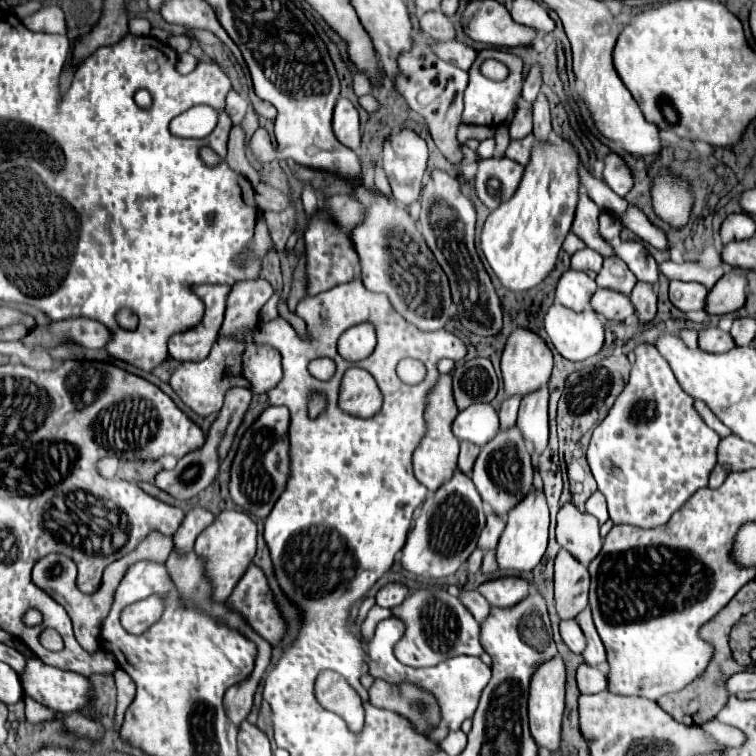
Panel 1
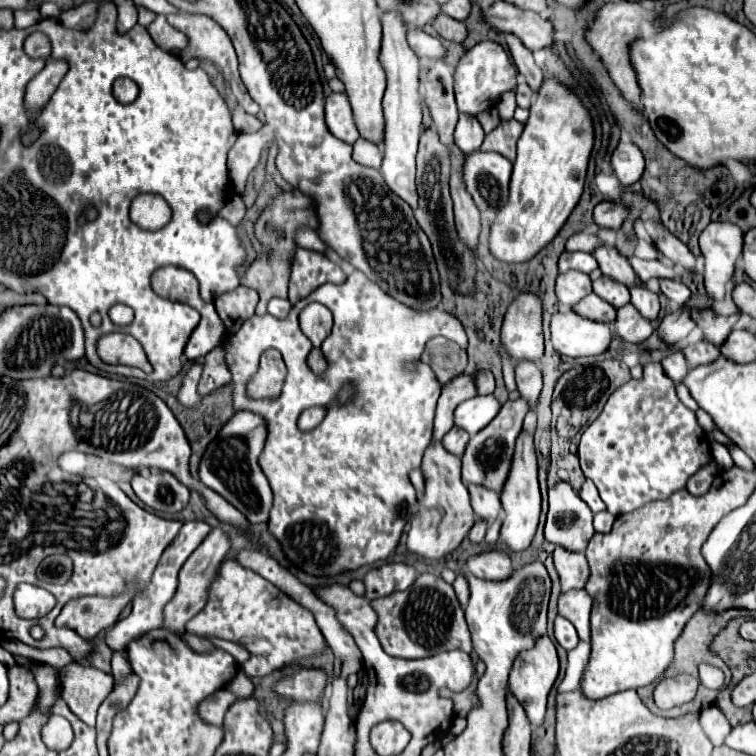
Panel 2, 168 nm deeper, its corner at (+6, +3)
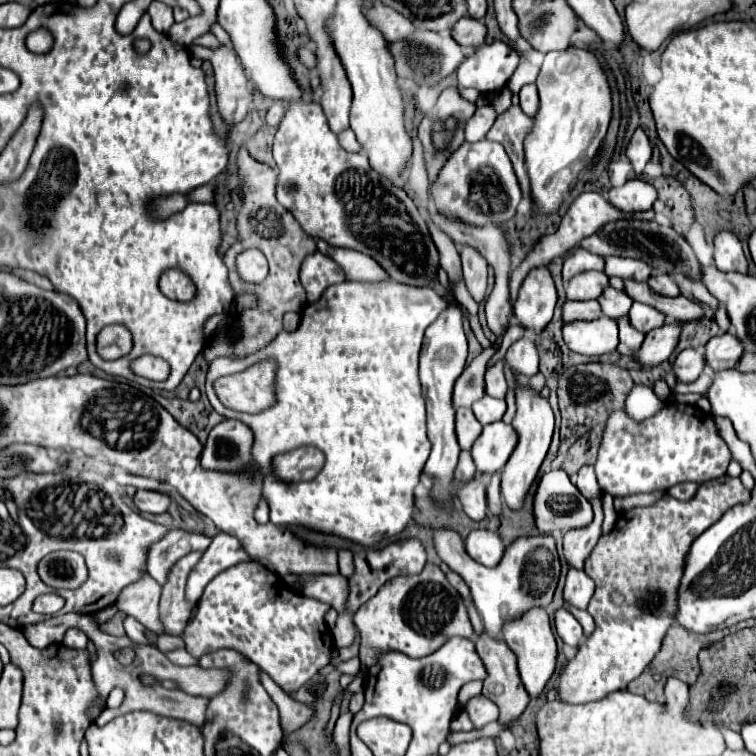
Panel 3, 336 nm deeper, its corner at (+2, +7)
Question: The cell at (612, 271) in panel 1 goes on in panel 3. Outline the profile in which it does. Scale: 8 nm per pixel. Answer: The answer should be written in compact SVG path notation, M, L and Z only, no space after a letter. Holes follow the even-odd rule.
M607 286L605 292L599 296L599 304L601 304L601 310L605 316L619 318L619 316L629 312L633 300L625 292L619 292L619 290Z

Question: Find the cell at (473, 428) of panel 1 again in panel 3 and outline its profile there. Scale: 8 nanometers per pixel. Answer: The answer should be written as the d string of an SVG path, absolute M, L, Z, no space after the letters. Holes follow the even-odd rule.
M485 394L481 400L473 402L473 414L482 426L499 421L507 410L506 401L503 398L493 398Z

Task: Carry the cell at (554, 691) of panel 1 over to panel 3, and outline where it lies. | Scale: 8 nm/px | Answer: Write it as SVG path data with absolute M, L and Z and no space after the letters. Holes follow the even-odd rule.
M533 608L521 620L513 620L513 624L511 622L505 624L503 640L517 656L517 668L525 690L529 692L531 698L539 698L557 666L557 642L555 642L547 612L543 608Z

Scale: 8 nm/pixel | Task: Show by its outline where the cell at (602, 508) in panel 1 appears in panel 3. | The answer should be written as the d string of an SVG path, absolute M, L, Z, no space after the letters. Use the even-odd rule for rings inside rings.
M583 466L581 470L579 470L579 474L577 474L577 488L579 488L579 492L587 498L587 500L593 500L593 496L597 496L597 498L601 498L601 488L599 488L599 484L597 484L597 480L595 480L595 472L593 472L593 466Z

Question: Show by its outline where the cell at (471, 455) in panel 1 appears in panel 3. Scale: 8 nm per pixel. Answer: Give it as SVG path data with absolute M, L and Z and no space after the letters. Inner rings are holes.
M459 408L457 410L455 432L457 432L457 442L459 442L461 450L471 450L473 442L481 434L481 428L483 426L477 422L477 418L471 412L471 408Z

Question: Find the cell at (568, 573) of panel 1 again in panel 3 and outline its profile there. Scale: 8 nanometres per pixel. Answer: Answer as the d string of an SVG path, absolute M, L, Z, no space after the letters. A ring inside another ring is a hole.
M593 500L595 518L587 528L571 530L563 538L563 554L571 568L583 568L589 552L595 548L599 536L601 536L601 522L603 522L603 510L601 500Z

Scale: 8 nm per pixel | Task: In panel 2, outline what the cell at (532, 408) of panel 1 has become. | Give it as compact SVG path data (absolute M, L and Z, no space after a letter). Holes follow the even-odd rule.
M521 360L515 366L515 382L517 382L517 390L521 392L521 396L527 398L529 404L533 406L541 394L541 388L543 388L539 366L535 362Z

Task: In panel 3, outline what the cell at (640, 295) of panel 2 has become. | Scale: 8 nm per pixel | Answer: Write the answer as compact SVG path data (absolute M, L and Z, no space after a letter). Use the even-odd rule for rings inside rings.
M635 302L629 310L629 318L631 318L631 324L639 330L639 332L649 332L653 328L659 328L663 326L665 322L665 316L661 312L657 312L653 306L649 304L641 304L641 302Z

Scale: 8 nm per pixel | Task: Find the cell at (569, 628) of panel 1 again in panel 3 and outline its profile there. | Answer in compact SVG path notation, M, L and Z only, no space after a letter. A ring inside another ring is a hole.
M561 608L557 610L555 614L555 630L559 634L559 638L569 644L569 646L579 646L581 640L583 640L583 630L581 630L581 624L575 620L575 616Z

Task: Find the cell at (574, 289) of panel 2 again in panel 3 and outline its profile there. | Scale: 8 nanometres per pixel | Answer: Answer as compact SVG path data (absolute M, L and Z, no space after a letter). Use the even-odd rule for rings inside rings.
M589 270L589 272L575 274L567 282L565 290L567 290L569 300L593 300L593 298L601 296L601 292L607 284L609 284L609 280L607 280L605 272Z

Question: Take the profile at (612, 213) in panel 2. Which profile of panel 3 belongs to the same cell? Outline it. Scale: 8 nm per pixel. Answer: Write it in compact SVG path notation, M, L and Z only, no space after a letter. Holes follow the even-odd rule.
M629 180L621 188L611 188L607 194L609 204L621 212L643 212L657 200L657 190L643 180Z

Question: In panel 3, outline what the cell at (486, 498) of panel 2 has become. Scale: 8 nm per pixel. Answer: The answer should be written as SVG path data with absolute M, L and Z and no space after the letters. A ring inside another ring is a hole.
M461 452L459 456L459 464L455 468L455 478L461 482L461 484L467 484L469 480L475 478L475 464L471 460L471 454L469 452Z

